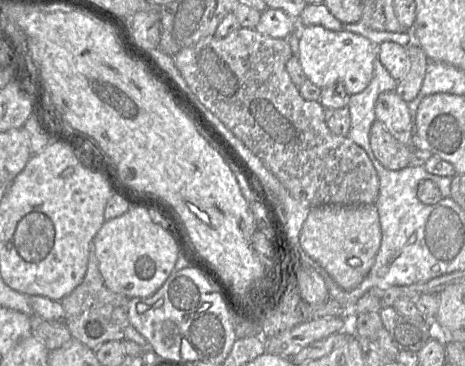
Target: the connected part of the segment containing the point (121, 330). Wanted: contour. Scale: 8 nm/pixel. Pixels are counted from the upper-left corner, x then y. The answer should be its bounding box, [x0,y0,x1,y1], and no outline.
[62,240,129,350]

